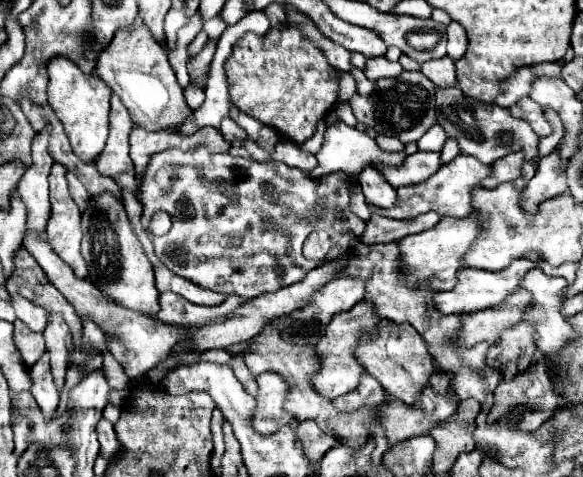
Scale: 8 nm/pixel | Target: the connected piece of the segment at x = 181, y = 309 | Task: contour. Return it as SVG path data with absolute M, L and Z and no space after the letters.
M163 292L161 294L161 312L157 314L159 320L167 324L205 324L209 320L215 320L219 316L227 316L233 310L237 310L245 298L227 296L227 300L221 306L197 306L187 302L183 296L175 292Z

